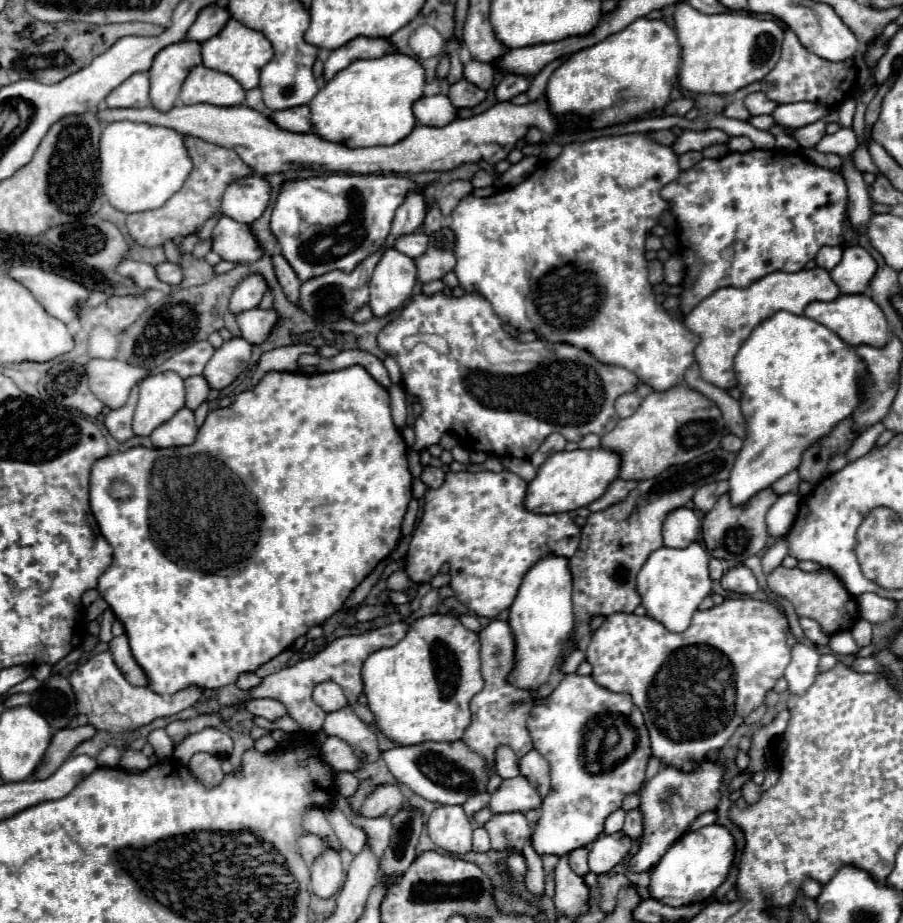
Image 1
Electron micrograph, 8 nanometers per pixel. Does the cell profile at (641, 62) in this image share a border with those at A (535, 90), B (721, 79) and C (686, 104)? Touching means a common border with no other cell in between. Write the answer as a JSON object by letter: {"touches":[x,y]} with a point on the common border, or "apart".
{"A":{"touches":[551,75]},"B":{"touches":[680,53]},"C":{"touches":[664,106]}}

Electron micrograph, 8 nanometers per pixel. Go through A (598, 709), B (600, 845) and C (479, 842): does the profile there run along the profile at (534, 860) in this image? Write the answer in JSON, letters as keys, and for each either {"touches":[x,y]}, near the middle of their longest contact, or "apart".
{"A":{"touches":[534,848]},"B":"apart","C":"apart"}

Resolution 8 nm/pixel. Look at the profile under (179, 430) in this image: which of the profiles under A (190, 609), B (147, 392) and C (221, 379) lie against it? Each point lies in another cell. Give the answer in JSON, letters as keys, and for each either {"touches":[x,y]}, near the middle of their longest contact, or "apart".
{"A":{"touches":[180,445]},"B":{"touches":[166,421]},"C":"apart"}

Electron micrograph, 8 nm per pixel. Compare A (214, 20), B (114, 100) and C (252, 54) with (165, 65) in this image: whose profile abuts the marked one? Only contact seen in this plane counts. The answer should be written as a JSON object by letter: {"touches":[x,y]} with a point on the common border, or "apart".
{"A":{"touches":[193,39]},"B":{"touches":[149,88]},"C":{"touches":[201,53]}}

